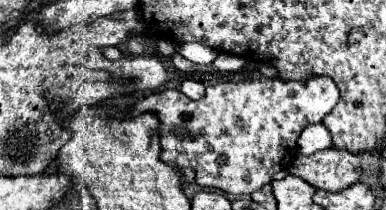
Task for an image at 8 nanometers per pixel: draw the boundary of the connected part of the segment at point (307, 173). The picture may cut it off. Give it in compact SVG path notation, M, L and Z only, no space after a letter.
M328 148L310 156L298 154L286 168L290 174L306 180L314 188L340 192L360 178L360 158L352 152Z

